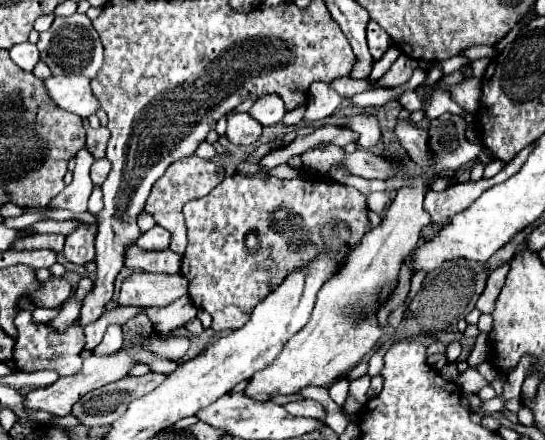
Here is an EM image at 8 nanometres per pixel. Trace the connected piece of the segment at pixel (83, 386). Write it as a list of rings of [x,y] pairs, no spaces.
[[[122,346],[118,352],[114,352],[110,356],[90,356],[90,358],[84,360],[84,366],[78,374],[58,378],[54,384],[50,384],[46,388],[38,388],[38,390],[28,392],[26,394],[26,406],[28,406],[28,410],[44,410],[44,412],[50,412],[50,414],[56,414],[56,416],[66,416],[66,414],[70,414],[72,406],[84,394],[88,394],[90,390],[102,388],[104,384],[110,384],[114,380],[120,380],[120,378],[128,376],[128,372],[134,368],[134,364],[136,364],[136,360],[134,360],[132,352],[128,352],[126,346]]]

